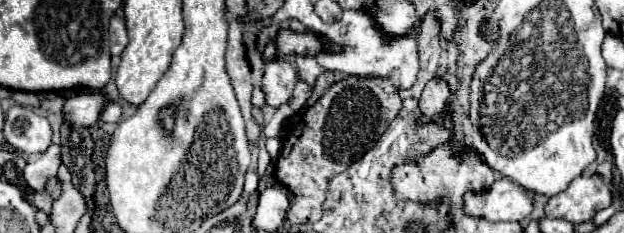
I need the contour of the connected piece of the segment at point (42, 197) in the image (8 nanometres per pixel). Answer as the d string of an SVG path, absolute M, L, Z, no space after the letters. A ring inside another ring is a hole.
M33 191L33 193L31 193L31 203L33 203L39 211L51 215L51 203L53 203L53 197L51 197L47 191Z

